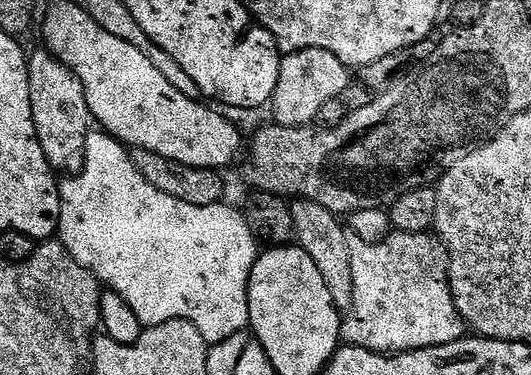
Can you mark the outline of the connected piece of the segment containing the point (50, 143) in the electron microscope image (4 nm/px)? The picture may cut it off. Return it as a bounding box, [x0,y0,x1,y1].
[27,50,93,174]

